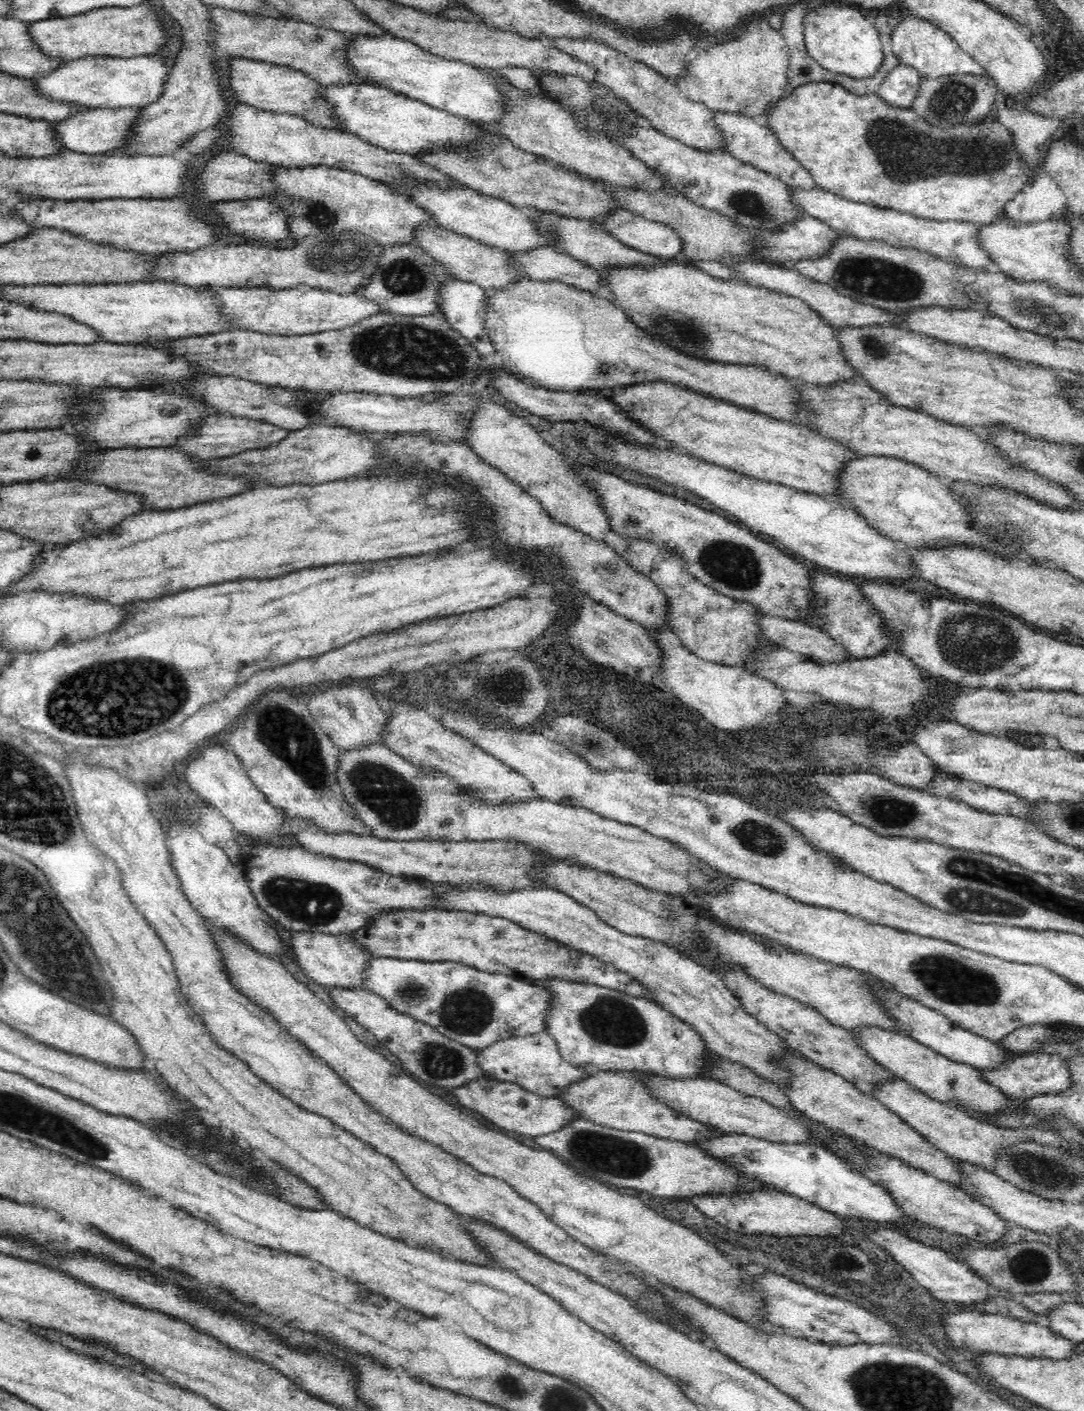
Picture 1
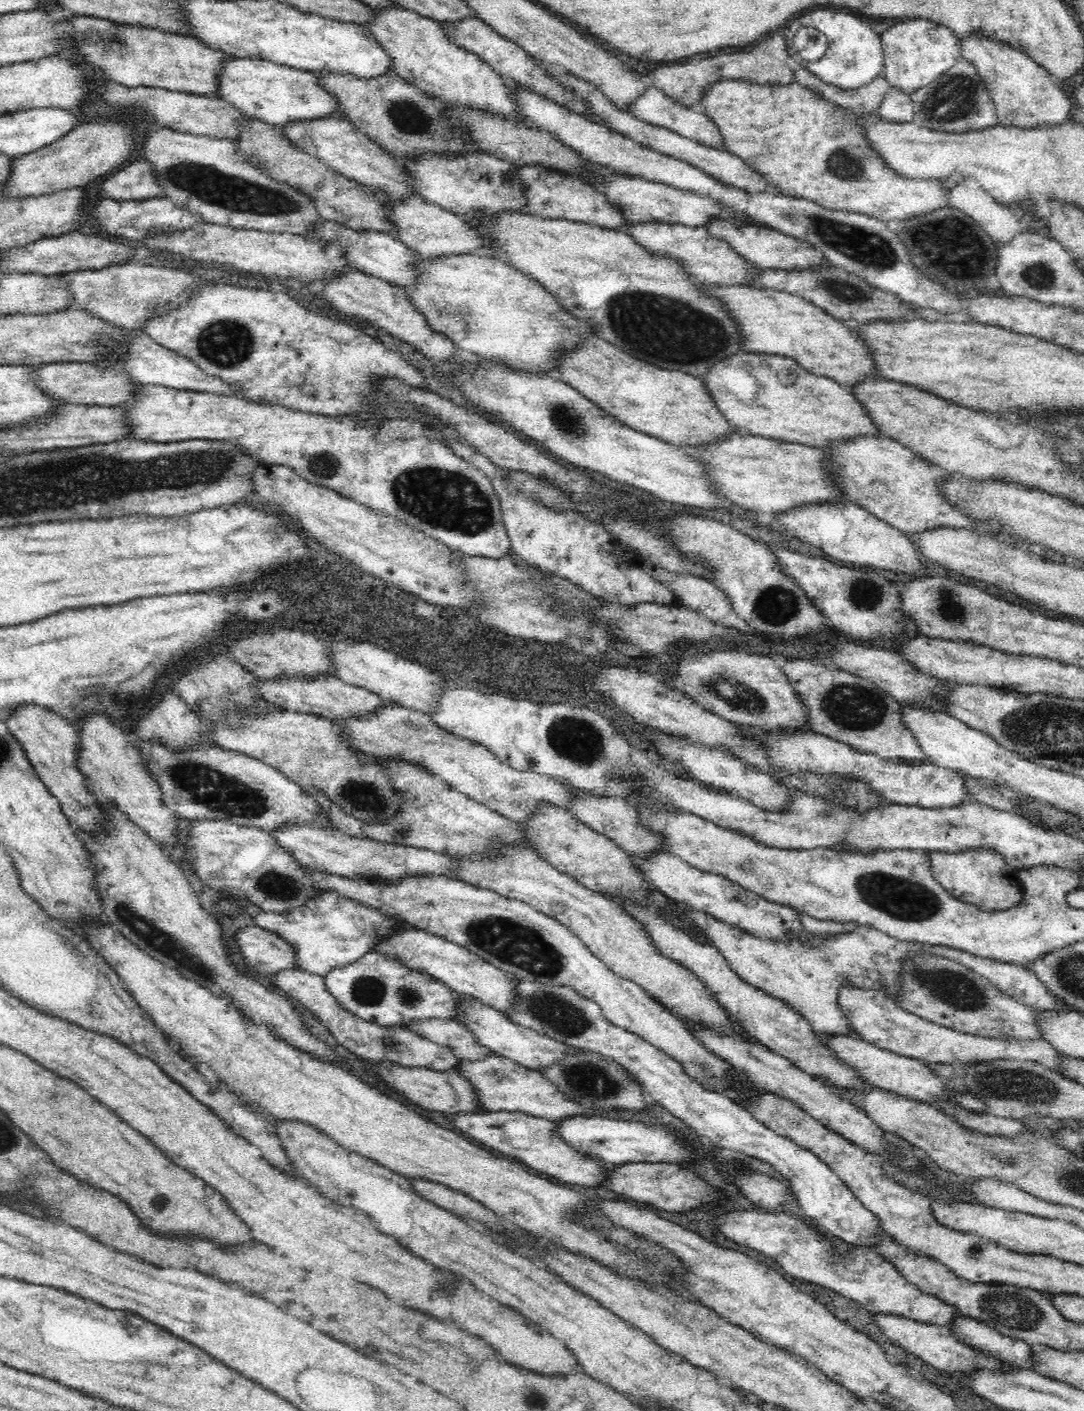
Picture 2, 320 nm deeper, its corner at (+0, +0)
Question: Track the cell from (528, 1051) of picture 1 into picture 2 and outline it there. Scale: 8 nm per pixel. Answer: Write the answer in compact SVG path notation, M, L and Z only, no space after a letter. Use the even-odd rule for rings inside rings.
M434 1018L426 1023L400 1028L410 1028L426 1035L439 1046L450 1049L459 1062L483 1062L495 1054L490 1048L483 1046L468 1028L458 1022Z

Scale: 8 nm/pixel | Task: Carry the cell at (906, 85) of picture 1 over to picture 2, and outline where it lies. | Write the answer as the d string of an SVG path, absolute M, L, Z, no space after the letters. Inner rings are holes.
M892 88L876 111L878 117L884 121L898 124L909 124L914 121L914 103L910 94L902 88Z

